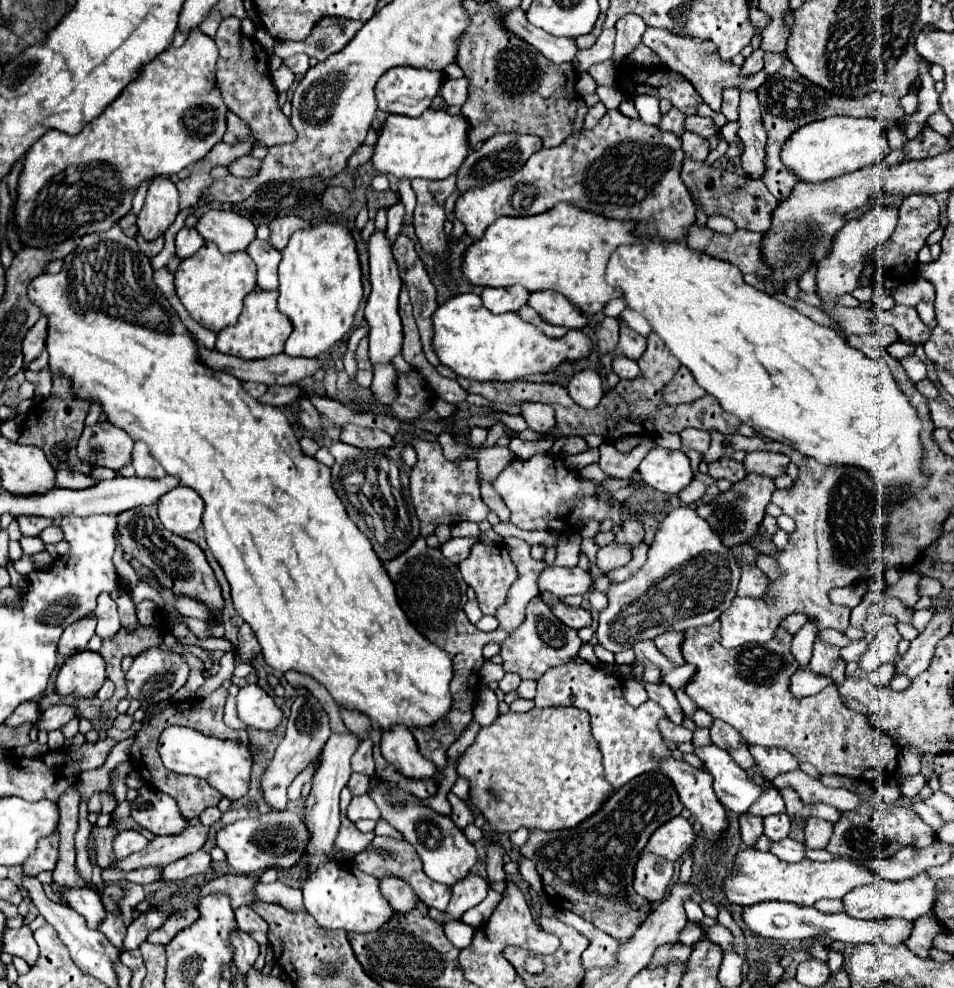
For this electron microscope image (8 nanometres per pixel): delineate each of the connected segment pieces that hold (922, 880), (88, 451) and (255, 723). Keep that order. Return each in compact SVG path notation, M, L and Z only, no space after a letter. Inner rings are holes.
M921 872L919 876L911 878L911 880L903 880L903 882L887 882L887 880L879 880L875 884L869 886L861 886L851 890L849 894L843 896L843 912L859 918L859 920L883 920L883 918L907 918L907 920L917 920L919 916L927 914L933 910L935 904L935 890L937 890L937 880L929 878L927 872Z
M101 420L93 426L85 426L83 436L79 438L79 458L91 466L105 466L119 470L131 460L133 440L129 434L107 420Z
M247 684L237 694L237 716L251 728L275 730L281 722L281 710L273 698L257 684Z

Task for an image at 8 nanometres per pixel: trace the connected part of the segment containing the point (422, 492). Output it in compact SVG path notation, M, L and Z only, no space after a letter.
M413 440L413 448L417 452L417 464L409 476L411 500L421 522L421 536L427 538L439 524L459 524L459 522L481 522L487 518L487 504L481 500L479 484L477 484L477 460L469 458L459 464L445 460L439 442Z

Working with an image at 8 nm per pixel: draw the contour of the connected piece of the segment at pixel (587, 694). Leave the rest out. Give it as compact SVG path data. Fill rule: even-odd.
M569 662L563 666L549 668L537 680L535 706L537 708L575 706L589 712L593 738L599 742L599 750L603 754L605 778L613 784L613 788L621 788L631 778L655 770L659 758L671 756L657 728L657 722L665 718L665 710L651 700L647 700L639 708L629 706L621 692L621 680L615 676L607 676L601 668L589 662L581 662L581 664Z

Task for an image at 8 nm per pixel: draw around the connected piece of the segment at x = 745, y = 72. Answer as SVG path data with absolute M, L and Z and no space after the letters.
M753 50L753 54L749 58L745 58L743 66L741 66L741 76L751 76L751 74L757 74L761 68L763 68L763 50Z

